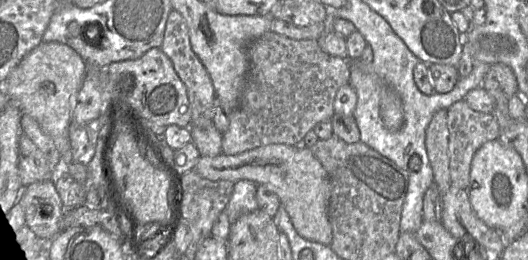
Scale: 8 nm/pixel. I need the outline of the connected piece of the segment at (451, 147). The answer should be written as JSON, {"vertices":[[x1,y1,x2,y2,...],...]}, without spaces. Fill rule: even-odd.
{"vertices":[[464,100,455,102,447,109,447,126,449,131,448,152,451,181,456,187,467,190,471,162,476,151,484,143,498,139,500,128,493,114,474,111]]}

